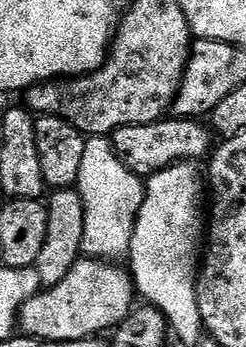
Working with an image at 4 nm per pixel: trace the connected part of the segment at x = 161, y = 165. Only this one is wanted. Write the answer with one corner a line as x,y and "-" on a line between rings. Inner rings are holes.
165,118
152,124
122,126
112,133
110,139
118,158
135,176
141,178
153,176
155,172
169,168
171,164
200,162
200,159
203,161
214,148
214,136
207,123
179,118

